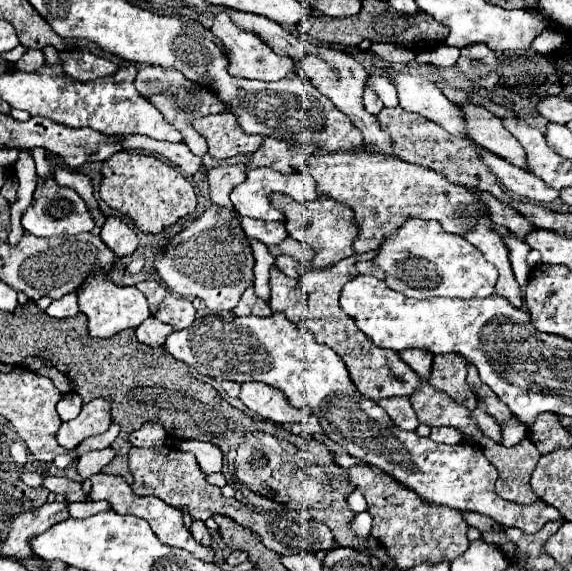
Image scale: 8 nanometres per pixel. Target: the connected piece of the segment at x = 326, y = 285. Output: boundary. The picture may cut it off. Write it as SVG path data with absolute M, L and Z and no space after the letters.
M372 250L368 254L354 254L352 258L344 258L342 262L334 264L328 270L304 272L300 282L306 292L306 310L304 310L302 326L306 330L314 332L316 342L330 346L344 360L358 392L362 392L366 398L370 398L374 402L380 402L382 398L390 398L390 396L410 396L414 390L420 388L420 378L412 368L406 366L406 362L400 360L398 352L392 352L392 350L386 350L386 348L372 344L370 338L364 332L360 332L356 328L354 320L340 308L338 298L340 298L342 286L348 280L358 276L354 262L372 260L374 256L376 256L376 250Z

